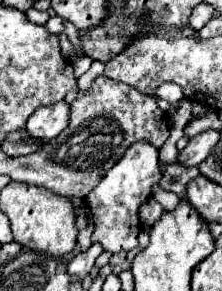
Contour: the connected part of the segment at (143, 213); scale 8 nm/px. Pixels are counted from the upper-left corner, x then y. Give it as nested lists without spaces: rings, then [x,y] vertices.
[[[150,197],[140,207],[139,218],[142,224],[151,227],[163,213],[163,207],[153,198]]]

